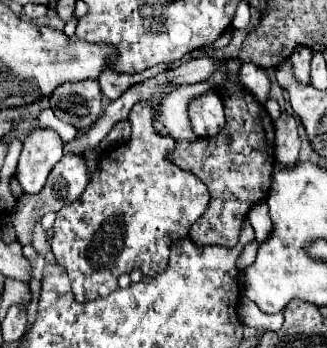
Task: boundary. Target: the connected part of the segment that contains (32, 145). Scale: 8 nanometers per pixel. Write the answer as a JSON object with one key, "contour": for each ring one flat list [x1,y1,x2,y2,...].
{"contour":[[50,129,28,133,16,169,16,179,24,193,36,195,42,191,48,173,62,159,64,143]]}

